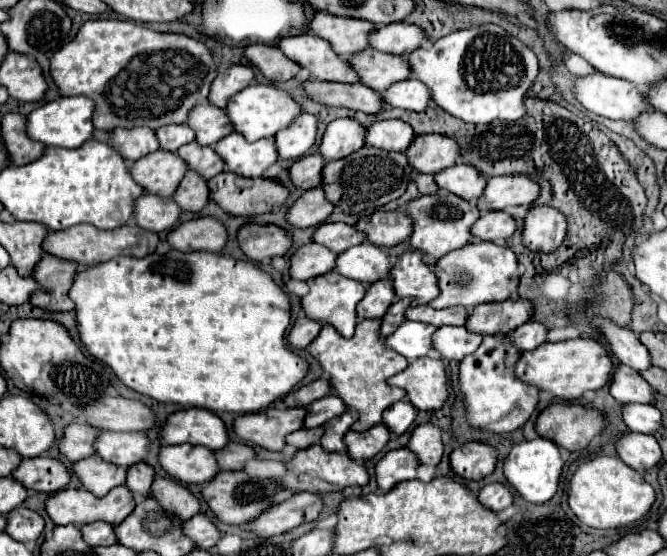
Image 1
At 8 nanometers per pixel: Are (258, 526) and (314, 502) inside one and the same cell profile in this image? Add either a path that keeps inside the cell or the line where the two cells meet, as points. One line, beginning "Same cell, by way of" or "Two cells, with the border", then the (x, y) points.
Same cell, by way of (286, 507)

